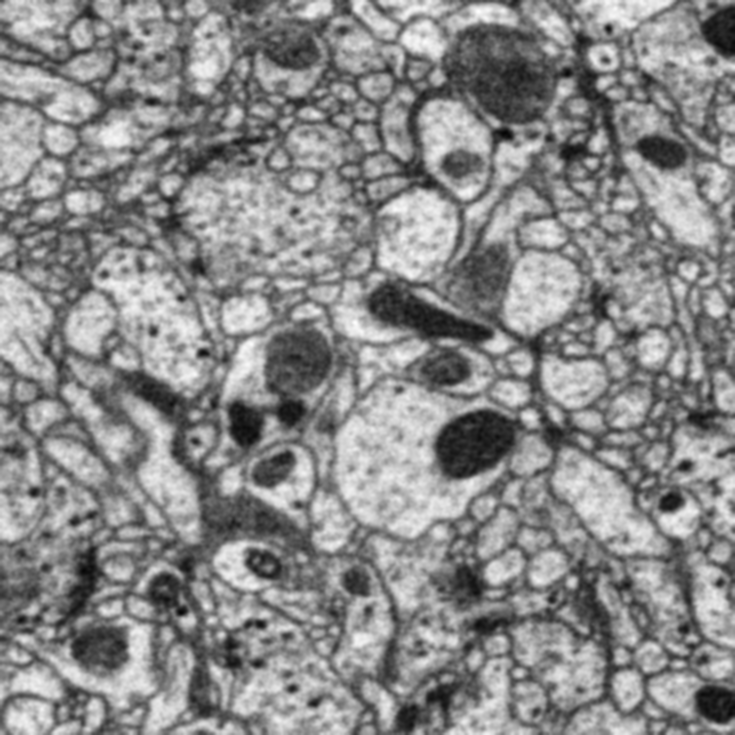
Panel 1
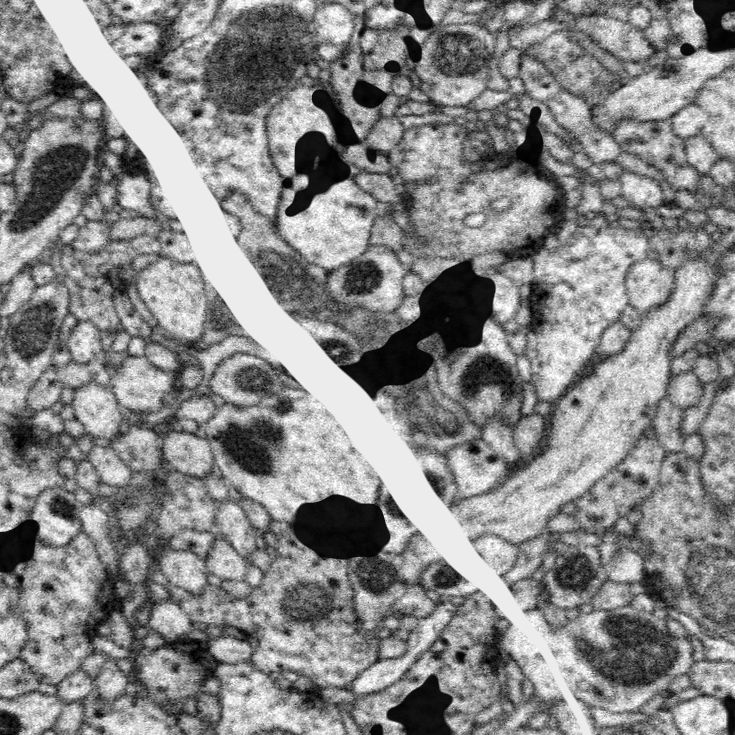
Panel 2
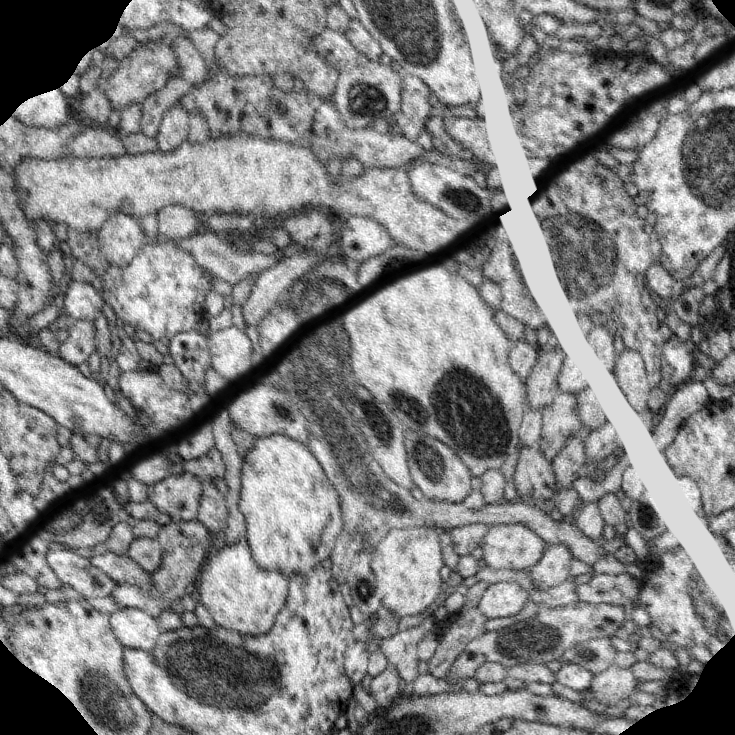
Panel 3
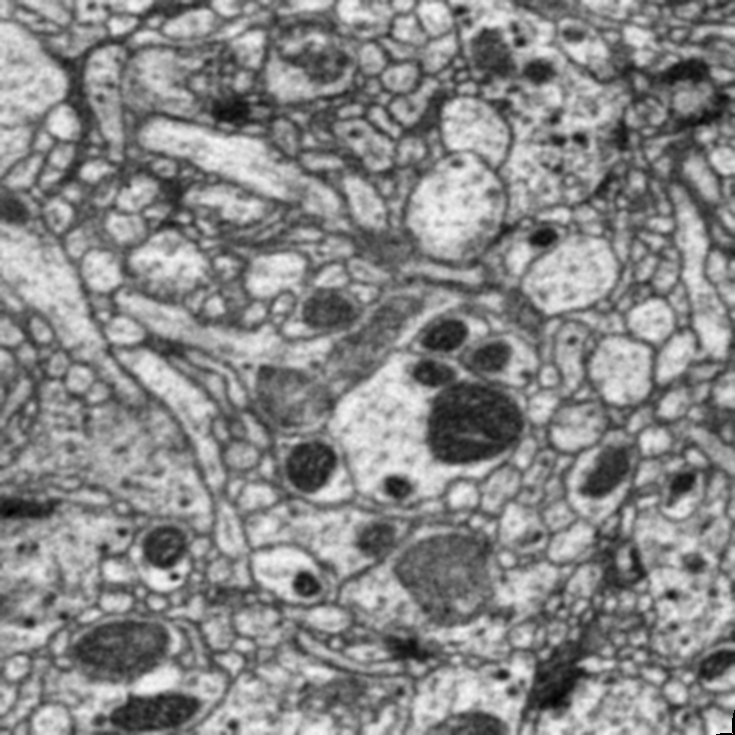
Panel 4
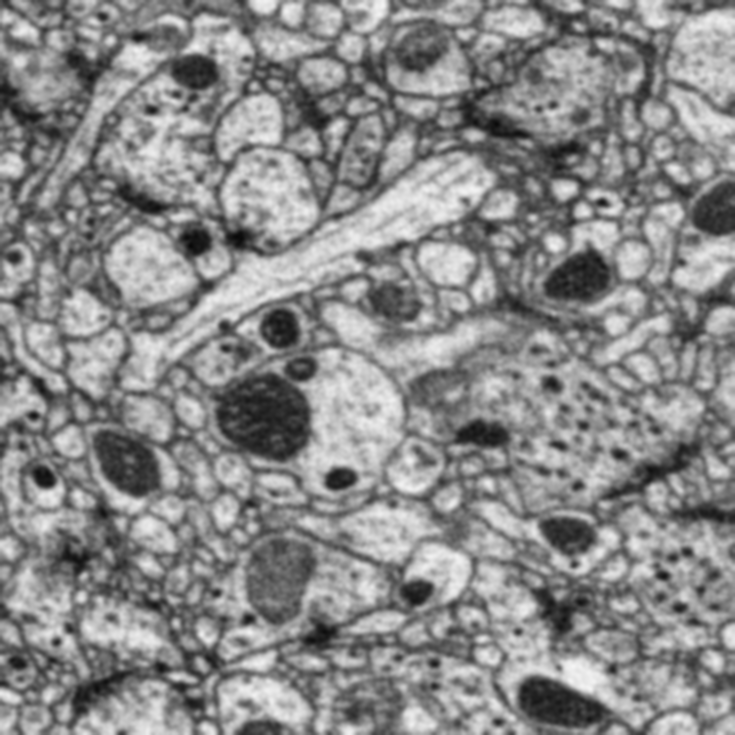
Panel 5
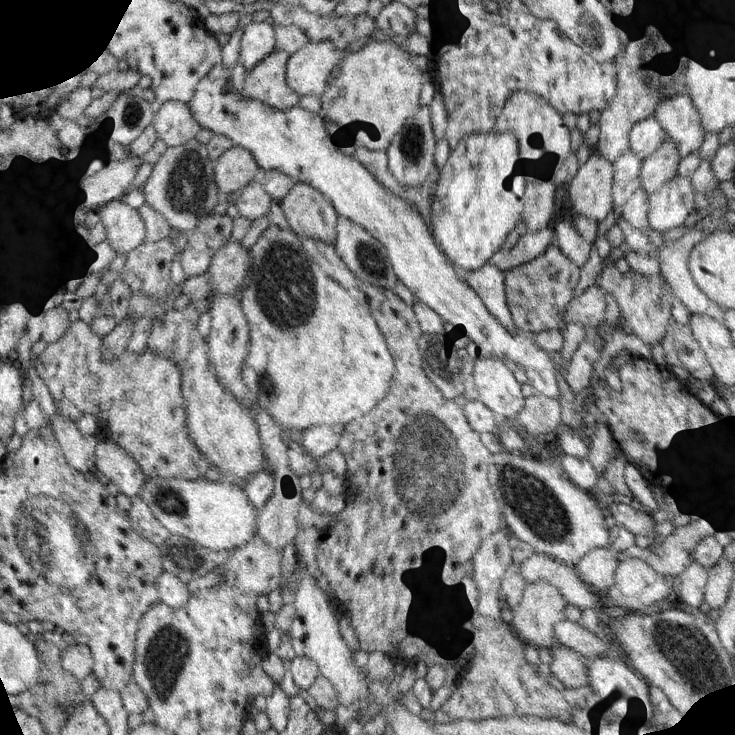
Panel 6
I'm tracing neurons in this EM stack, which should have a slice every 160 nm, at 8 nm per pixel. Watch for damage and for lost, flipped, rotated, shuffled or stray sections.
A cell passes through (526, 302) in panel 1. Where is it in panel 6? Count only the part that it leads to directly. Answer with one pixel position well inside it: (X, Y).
(377, 89)

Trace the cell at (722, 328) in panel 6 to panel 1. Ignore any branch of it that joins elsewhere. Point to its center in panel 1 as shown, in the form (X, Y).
(93, 64)

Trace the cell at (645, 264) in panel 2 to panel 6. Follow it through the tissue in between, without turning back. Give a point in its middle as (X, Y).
(595, 571)

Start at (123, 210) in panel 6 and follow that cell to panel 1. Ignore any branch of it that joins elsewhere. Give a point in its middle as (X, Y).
(550, 565)

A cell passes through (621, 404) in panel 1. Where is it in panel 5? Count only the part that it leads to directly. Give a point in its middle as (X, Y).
(43, 339)

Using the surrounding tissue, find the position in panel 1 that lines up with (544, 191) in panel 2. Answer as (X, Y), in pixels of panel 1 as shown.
(203, 197)

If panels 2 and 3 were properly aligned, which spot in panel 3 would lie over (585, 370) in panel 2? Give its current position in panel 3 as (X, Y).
(219, 217)

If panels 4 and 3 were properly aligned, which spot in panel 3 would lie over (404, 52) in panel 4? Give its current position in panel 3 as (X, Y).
(135, 587)

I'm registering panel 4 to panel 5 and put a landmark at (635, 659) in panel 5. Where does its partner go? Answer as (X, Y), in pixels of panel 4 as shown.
(99, 659)

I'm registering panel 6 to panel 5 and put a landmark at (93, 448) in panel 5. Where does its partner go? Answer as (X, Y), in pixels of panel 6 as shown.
(179, 151)

